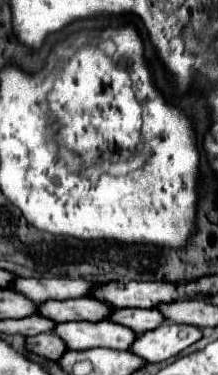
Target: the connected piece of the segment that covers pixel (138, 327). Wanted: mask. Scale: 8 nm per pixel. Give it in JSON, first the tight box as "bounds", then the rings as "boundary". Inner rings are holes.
{"bounds":[111,309,165,333],"boundary":[[[115,309],[111,321],[131,327],[137,333],[151,331],[165,323],[165,315],[159,309]]]}

